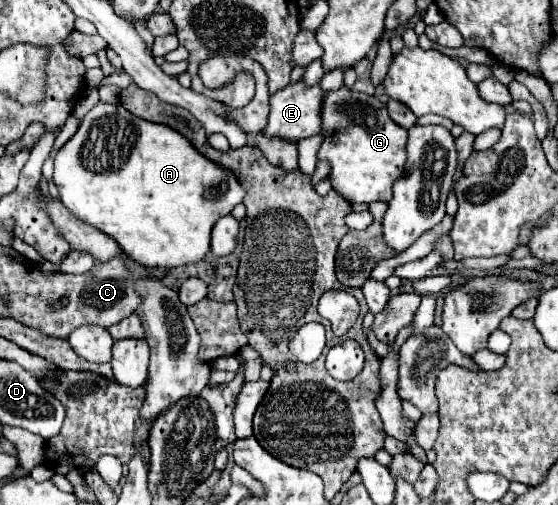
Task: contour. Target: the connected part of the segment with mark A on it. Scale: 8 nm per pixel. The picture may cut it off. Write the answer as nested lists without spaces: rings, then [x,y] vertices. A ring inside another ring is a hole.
[[[103,102],[87,112],[75,136],[57,152],[53,180],[71,212],[109,234],[147,268],[199,262],[209,250],[213,224],[243,200],[235,176],[199,156],[177,130],[131,116],[121,104]]]

